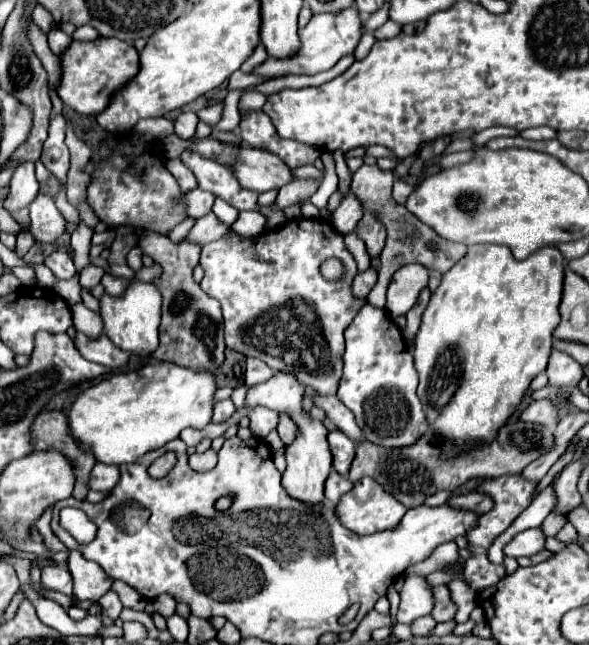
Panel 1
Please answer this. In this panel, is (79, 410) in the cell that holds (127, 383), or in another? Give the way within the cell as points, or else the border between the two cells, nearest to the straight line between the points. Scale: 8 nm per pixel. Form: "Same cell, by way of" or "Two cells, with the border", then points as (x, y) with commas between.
Same cell, by way of (114, 400)

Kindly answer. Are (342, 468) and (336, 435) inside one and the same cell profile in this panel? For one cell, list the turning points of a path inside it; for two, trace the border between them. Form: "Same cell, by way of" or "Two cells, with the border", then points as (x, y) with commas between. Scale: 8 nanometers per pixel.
Same cell, by way of (350, 456)

